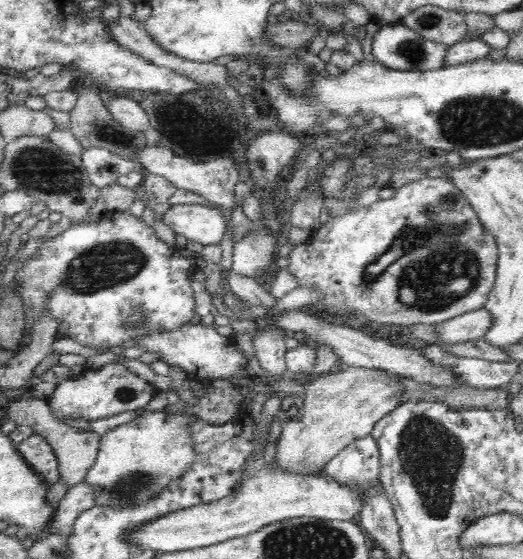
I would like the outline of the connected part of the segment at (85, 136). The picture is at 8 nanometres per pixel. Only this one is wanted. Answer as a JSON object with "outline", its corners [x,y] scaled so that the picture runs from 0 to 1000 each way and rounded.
{"outline":[[[174,156],[170,159],[155,157],[147,188],[134,200],[134,229],[138,240],[153,252],[159,267],[172,263],[197,263],[208,270],[249,284],[262,286],[266,274],[281,267],[281,249],[275,236],[264,236],[233,227],[220,213],[212,211],[207,191],[197,186],[197,179],[189,175],[187,159]]]}

